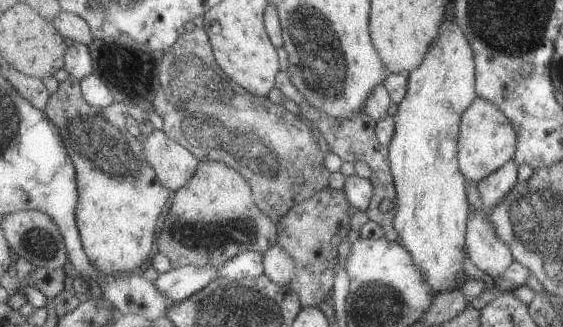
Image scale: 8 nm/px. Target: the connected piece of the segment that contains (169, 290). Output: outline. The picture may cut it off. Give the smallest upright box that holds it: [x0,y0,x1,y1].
[154,265,220,303]

